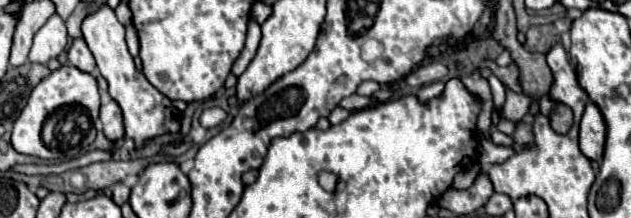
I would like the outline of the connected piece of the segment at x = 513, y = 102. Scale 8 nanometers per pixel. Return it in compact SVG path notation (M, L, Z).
M506 90L506 100L501 110L501 119L514 122L521 121L528 113L532 103L531 96L525 96L524 93L514 93Z

